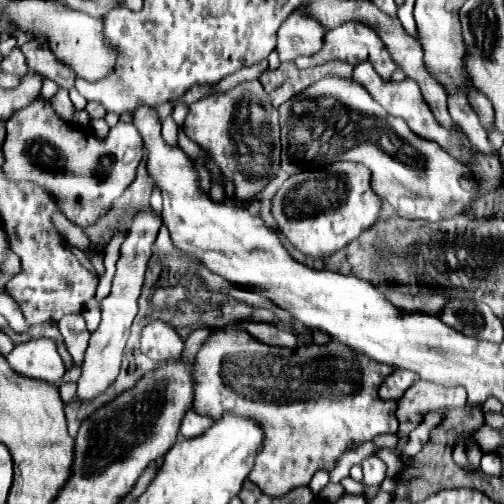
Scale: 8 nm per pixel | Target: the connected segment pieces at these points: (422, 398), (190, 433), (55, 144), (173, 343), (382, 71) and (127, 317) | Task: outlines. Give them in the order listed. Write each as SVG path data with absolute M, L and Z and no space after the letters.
M416 380L410 390L398 400L398 420L400 424L412 422L418 426L428 412L438 408L458 408L466 404L466 390L460 388L442 388L436 384L428 384L424 380Z
M192 408L184 414L182 418L182 426L180 426L180 434L184 438L196 438L200 434L204 434L210 426L212 426L212 418L206 418L206 416L200 416L196 414Z
M38 98L30 106L12 114L12 118L6 122L6 140L2 144L4 174L12 178L12 170L14 170L14 180L30 180L38 184L40 188L44 188L48 194L56 198L60 212L76 226L84 228L94 224L102 214L106 214L112 200L118 198L130 186L130 182L134 180L136 168L144 156L142 148L144 148L144 142L134 124L118 122L114 128L110 128L108 136L100 140L92 132L74 128L63 122L48 100Z
M154 320L144 326L140 348L154 362L168 362L182 356L184 342L172 326L164 324L162 320Z
M346 22L346 24L342 24L342 26L334 28L334 30L328 30L328 34L326 34L324 40L326 40L324 48L318 54L314 54L314 56L302 56L302 58L294 60L294 64L298 68L312 68L312 66L324 64L328 60L342 60L342 62L350 62L354 66L360 64L360 62L370 62L374 66L374 70L380 74L380 78L384 78L384 82L390 82L392 72L396 70L396 64L392 62L386 46L384 46L384 42L380 40L380 36L372 28L368 28L368 26L360 24L360 22Z
M142 208L142 210L138 210L134 214L130 232L128 232L128 236L126 236L126 240L124 240L124 244L120 248L120 260L116 264L112 290L100 302L102 322L100 322L98 330L90 336L90 344L86 348L82 374L80 374L78 390L76 390L80 402L90 402L96 396L100 396L102 392L106 392L114 384L114 380L116 380L116 376L120 372L122 352L124 352L124 346L126 346L126 340L128 340L128 334L130 334L132 320L134 320L134 316L138 312L136 300L140 296L140 288L142 288L142 282L144 282L144 272L148 268L146 264L148 264L148 258L152 254L152 246L156 242L160 226L162 226L160 214L156 214L152 208Z

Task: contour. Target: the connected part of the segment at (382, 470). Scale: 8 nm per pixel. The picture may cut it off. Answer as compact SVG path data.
M366 458L362 462L362 470L364 470L364 484L366 486L380 486L380 482L386 478L386 464L378 458Z

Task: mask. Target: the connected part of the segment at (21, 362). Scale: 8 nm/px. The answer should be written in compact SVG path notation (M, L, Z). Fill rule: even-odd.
M30 340L16 344L8 356L8 364L20 376L58 384L66 372L64 362L56 350L56 344L44 342L46 340Z

